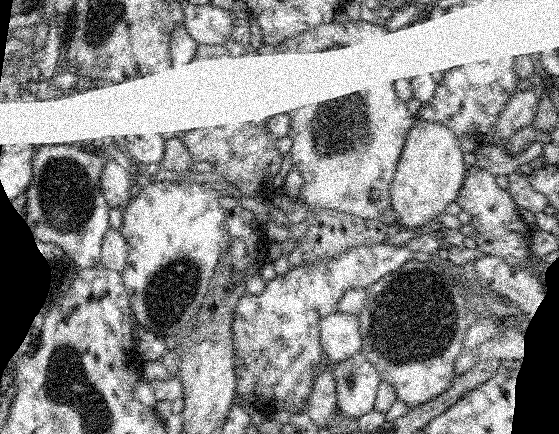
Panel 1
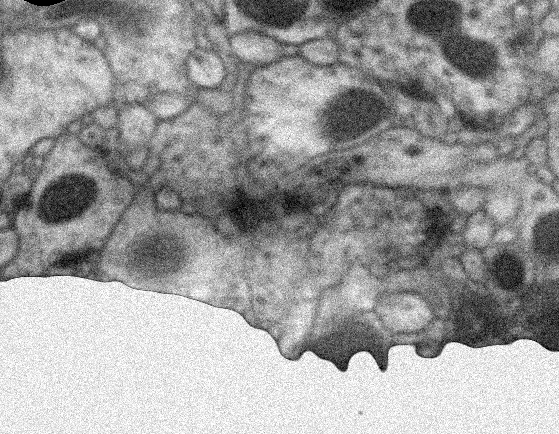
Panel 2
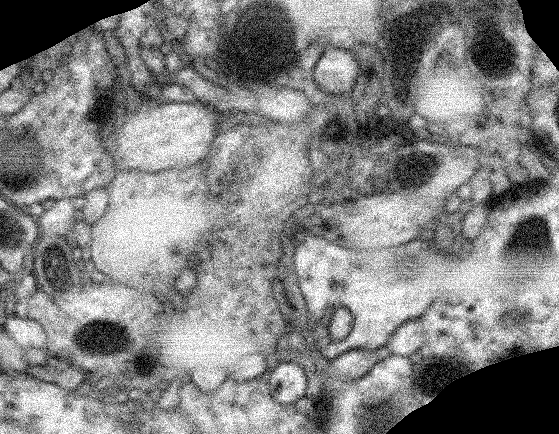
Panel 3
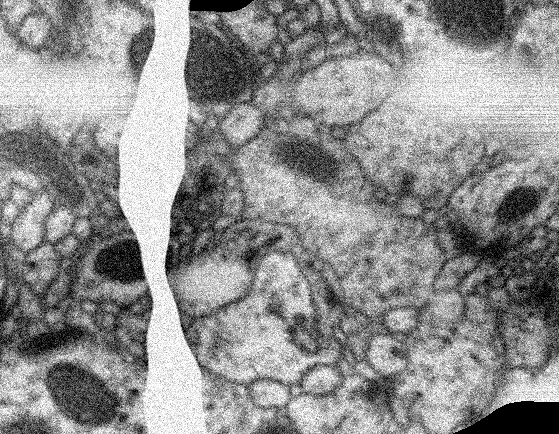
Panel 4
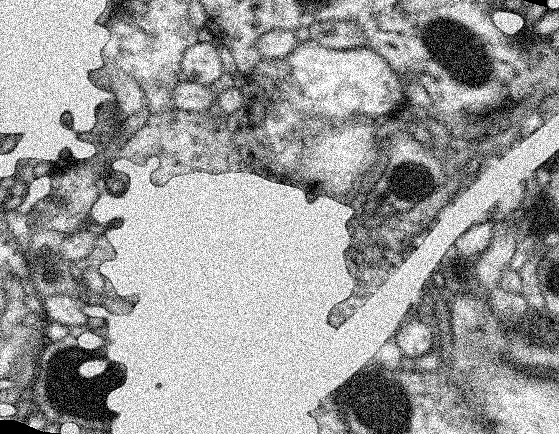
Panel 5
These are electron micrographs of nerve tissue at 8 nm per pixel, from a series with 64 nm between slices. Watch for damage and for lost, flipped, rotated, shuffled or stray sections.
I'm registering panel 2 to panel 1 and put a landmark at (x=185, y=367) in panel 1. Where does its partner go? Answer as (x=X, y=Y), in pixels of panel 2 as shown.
(x=414, y=139)

